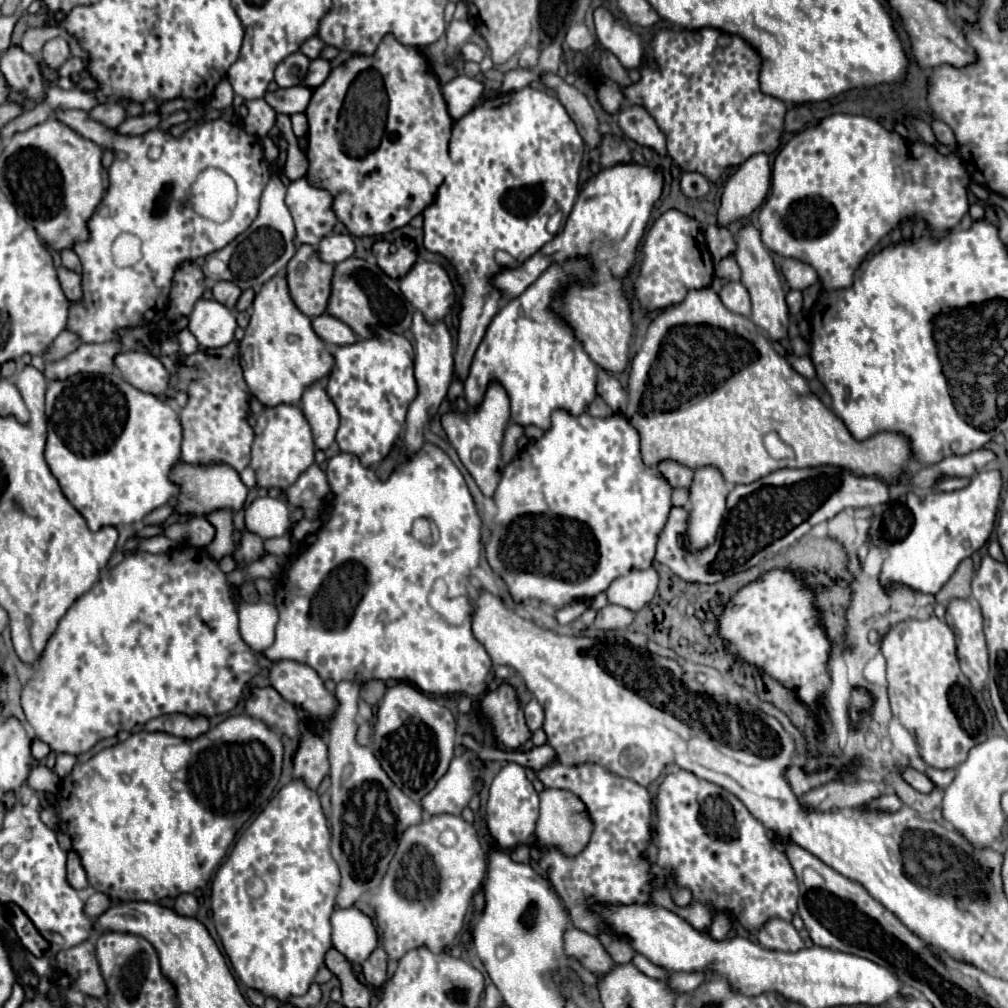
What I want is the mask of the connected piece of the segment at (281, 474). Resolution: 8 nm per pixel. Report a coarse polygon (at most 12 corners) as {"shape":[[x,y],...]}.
{"shape":[[300,406],[264,408],[254,426],[258,486],[288,488],[314,464]]}

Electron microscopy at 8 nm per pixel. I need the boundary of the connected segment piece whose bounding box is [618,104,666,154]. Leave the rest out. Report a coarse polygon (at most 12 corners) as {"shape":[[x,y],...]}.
{"shape":[[622,106],[618,126],[666,154],[666,136],[642,106]]}

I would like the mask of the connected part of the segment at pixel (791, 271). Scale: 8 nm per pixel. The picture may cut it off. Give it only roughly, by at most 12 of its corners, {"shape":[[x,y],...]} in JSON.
{"shape":[[794,258],[782,274],[790,288],[804,290],[818,282],[814,268]]}

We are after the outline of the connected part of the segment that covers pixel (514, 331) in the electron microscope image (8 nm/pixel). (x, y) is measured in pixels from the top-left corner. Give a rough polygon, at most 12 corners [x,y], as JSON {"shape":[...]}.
{"shape":[[586,258],[552,264],[486,328],[464,382],[510,422],[586,412],[598,368],[550,310]]}

